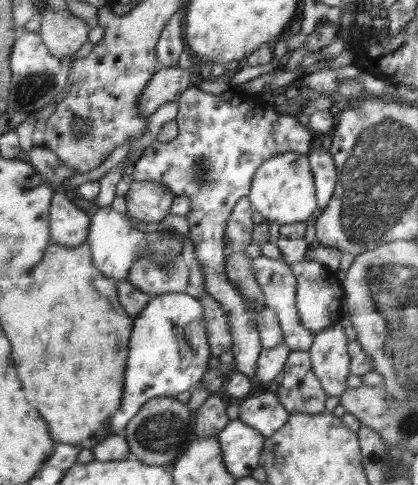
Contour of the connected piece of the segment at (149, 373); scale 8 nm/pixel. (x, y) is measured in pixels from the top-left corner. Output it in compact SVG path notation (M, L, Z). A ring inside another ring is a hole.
M167 292L151 298L147 307L135 317L131 330L130 354L126 371L126 389L123 392L123 401L120 412L110 420L111 435L123 434L131 420L143 409L143 405L152 399L176 397L192 388L198 380L203 380L208 370L208 342L206 342L206 319L204 319L203 303L198 297L186 292Z

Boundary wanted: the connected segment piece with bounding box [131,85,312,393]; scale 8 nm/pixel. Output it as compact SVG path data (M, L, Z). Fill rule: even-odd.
M192 85L179 96L177 103L178 110L174 120L177 122L179 129L176 138L167 143L152 141L138 159L138 162L134 164L131 175L134 181L162 183L167 185L175 193L175 196L187 196L190 199L191 209L186 215L190 227L189 240L196 244L196 255L198 255L199 264L203 265L203 272L206 272L206 289L222 304L232 321L234 344L230 349L234 356L235 371L252 380L254 393L260 392L265 388L265 385L258 383L254 376L263 345L258 328L248 314L242 296L225 274L224 245L226 240L224 238L227 222L238 200L250 194L255 173L258 169L268 159L283 155L286 152L309 153L312 134L306 126L302 126L292 116L280 114L276 110L276 105L267 106L264 104L260 95L240 94L238 92L232 94L230 91L212 94Z

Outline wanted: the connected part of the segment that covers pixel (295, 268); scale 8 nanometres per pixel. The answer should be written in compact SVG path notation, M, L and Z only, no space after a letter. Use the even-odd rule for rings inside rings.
M303 259L288 266L297 280L295 305L301 325L317 333L338 323L341 318L342 286L340 286L340 280L336 280L336 270L330 272L326 265L310 259Z

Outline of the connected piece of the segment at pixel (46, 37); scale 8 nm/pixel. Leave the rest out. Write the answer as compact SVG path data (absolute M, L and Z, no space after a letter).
M48 8L42 11L39 34L43 43L57 57L72 57L88 41L88 24L70 11Z

